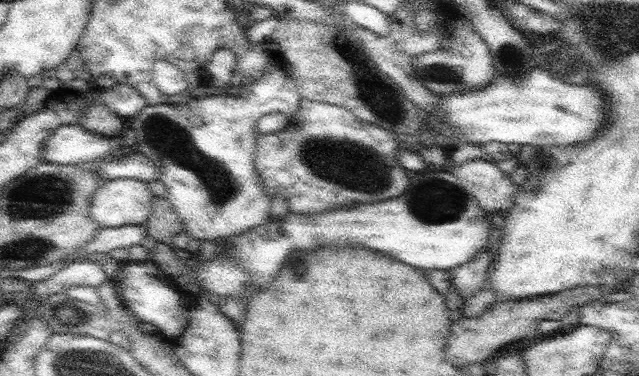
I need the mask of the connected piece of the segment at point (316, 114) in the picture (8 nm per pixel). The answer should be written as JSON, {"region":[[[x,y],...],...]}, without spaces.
{"region":[[[308,99],[302,100],[298,112],[288,118],[288,125],[280,132],[258,132],[256,169],[264,179],[268,195],[274,199],[276,193],[282,193],[288,199],[289,212],[303,216],[323,214],[330,209],[352,209],[362,203],[399,197],[407,189],[411,179],[400,162],[400,140],[395,132],[361,121],[343,106]]]}

